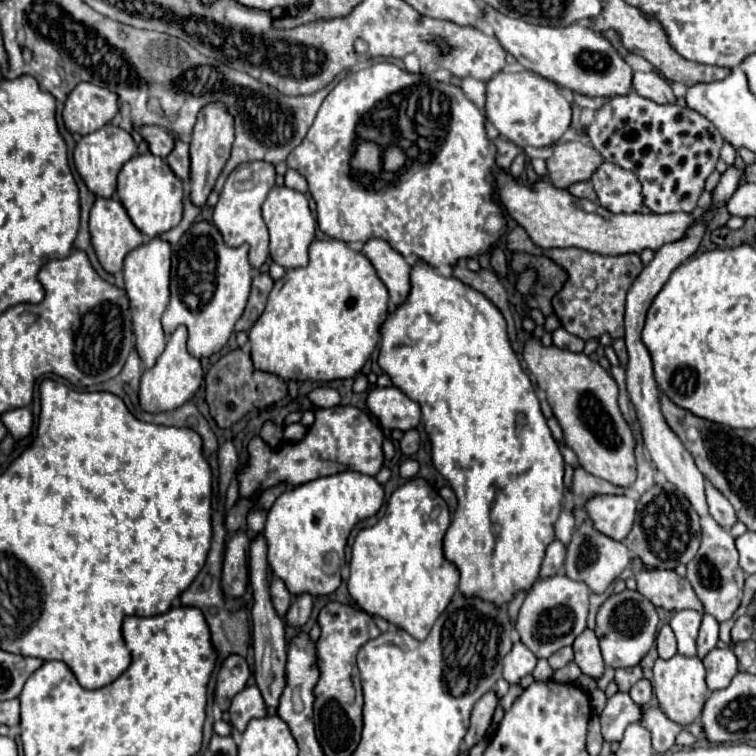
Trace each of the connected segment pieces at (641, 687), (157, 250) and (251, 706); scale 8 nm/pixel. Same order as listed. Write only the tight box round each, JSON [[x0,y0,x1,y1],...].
[[630,679,652,705],[124,237,170,367],[230,685,266,733]]

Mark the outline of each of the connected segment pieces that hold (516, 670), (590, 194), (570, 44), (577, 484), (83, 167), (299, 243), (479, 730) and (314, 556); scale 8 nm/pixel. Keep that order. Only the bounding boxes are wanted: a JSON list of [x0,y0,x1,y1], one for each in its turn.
[[504,639,538,685],[568,181,596,201],[484,9,632,97],[572,465,624,497],[74,125,136,197],[262,185,316,269],[464,691,498,749],[264,471,382,597]]

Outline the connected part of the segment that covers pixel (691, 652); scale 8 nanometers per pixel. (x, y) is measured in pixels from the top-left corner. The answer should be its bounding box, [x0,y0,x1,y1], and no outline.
[670,609,702,657]

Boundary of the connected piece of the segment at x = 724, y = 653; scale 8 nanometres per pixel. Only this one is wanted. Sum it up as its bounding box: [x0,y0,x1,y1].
[702,647,738,691]

